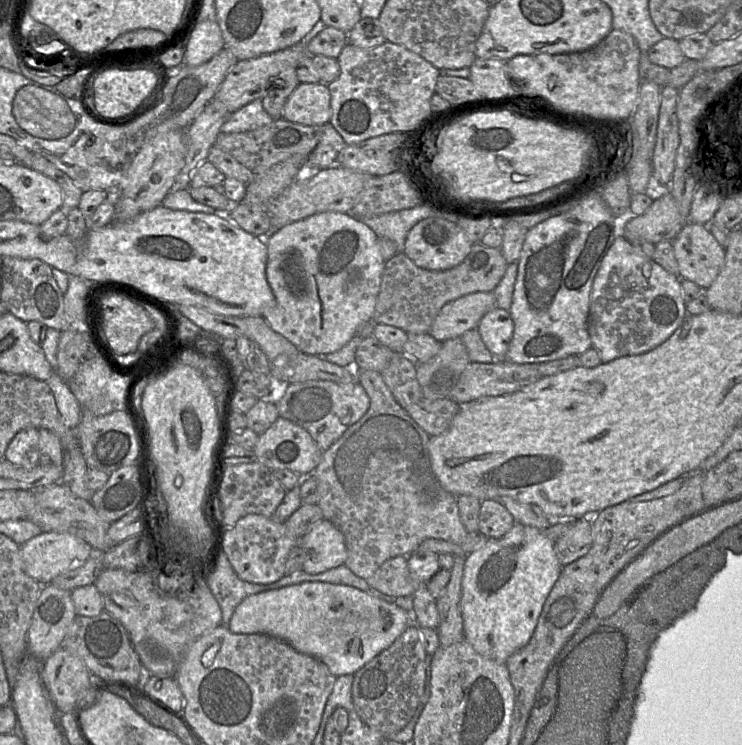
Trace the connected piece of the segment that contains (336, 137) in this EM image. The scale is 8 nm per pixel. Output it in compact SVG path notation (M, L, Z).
M330 122L323 126L320 142L308 156L308 164L321 170L334 166L339 153L347 145Z

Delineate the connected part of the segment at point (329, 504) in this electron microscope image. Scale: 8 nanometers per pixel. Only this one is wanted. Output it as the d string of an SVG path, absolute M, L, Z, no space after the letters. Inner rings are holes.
M358 370L357 381L365 389L370 399L370 406L363 417L355 424L350 426L346 432L327 450L323 451L321 461L312 475L315 477L318 486L319 499L317 505L322 510L325 520L335 524L345 537L348 551L344 565L349 568L356 576L367 580L378 568L387 560L398 556L409 556L416 552L422 541L429 538L442 539L455 544L464 543L471 535L460 520L457 497L446 491L437 479L431 465L429 454L430 435L427 434L398 404L392 392L384 382L382 373L373 370Z

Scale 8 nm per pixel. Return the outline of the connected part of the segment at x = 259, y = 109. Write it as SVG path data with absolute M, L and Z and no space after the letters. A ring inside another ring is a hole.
M256 99L229 115L221 133L239 133L271 124L274 119L265 111L262 99Z

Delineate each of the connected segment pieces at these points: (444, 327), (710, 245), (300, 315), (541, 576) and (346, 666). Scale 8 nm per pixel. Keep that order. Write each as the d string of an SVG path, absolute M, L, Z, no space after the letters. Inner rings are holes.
M475 292L464 295L442 307L428 334L439 342L460 338L466 331L477 328L481 318L494 307L496 307L496 299L493 292Z
M687 222L672 241L680 279L687 279L706 290L717 278L725 262L725 248L708 230L707 225Z
M320 212L305 219L288 224L276 232L271 232L266 238L268 258L266 264L266 278L276 299L276 305L269 308L263 317L269 326L277 333L284 336L296 348L309 355L325 356L343 348L355 335L359 329L368 322L373 322L374 310L380 292L382 274L386 261L382 257L379 238L375 232L364 224L359 218L355 218L349 213L340 212Z
M514 524L501 538L489 538L465 558L460 608L465 639L486 658L504 662L531 639L543 604L562 565L555 543L536 527Z
M302 582L275 590L269 590L246 597L235 609L232 618L227 625L228 629L234 634L264 634L278 638L300 653L313 656L327 665L332 674L336 677L352 674L354 675L360 668L371 661L383 650L390 647L393 642L413 623L412 612L408 612L394 603L389 603L374 596L367 594L357 588L348 585L332 584L328 582Z

